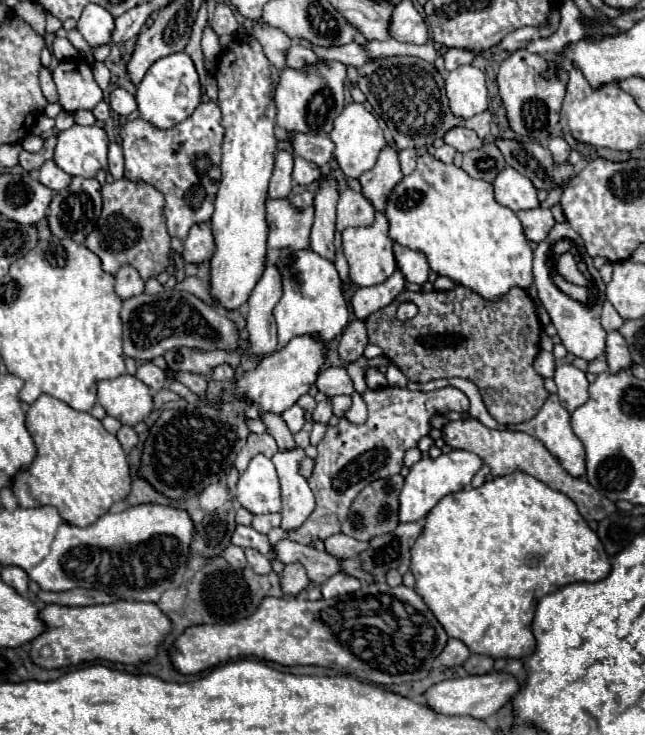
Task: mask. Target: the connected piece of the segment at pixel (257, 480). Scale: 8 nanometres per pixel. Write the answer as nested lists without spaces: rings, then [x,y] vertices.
[[[255,455],[249,467],[239,475],[235,499],[253,515],[275,513],[281,509],[279,479],[275,465],[265,455]]]

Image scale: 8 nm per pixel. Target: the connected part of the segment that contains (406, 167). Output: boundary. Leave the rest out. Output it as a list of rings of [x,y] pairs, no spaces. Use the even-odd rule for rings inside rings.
[[[403,149],[399,151],[399,163],[401,163],[401,171],[403,175],[411,173],[417,165],[417,151],[415,149]]]

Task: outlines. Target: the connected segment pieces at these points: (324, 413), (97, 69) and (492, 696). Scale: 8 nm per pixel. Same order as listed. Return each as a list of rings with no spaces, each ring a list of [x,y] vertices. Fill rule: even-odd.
[[[327,397],[325,401],[317,403],[315,411],[313,411],[313,421],[319,421],[319,423],[327,423],[333,415],[333,409],[331,409],[331,397]]]
[[[93,61],[91,67],[93,67],[93,75],[95,75],[97,85],[99,85],[101,89],[107,89],[107,85],[109,85],[109,75],[111,75],[109,69],[107,69],[107,65],[101,63],[101,61]]]
[[[489,673],[489,675],[469,675],[459,679],[447,679],[427,689],[425,703],[443,715],[469,715],[475,719],[487,719],[497,713],[515,693],[519,683],[511,673]]]

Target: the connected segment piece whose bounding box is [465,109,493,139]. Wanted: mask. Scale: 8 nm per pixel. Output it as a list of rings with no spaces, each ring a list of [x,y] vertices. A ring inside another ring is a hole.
[[[487,109],[487,111],[483,111],[483,113],[479,113],[479,115],[475,115],[475,117],[471,117],[471,119],[467,119],[465,121],[465,127],[469,127],[469,129],[473,129],[479,137],[483,137],[483,139],[487,139],[489,137],[489,125],[491,125],[491,111]]]

